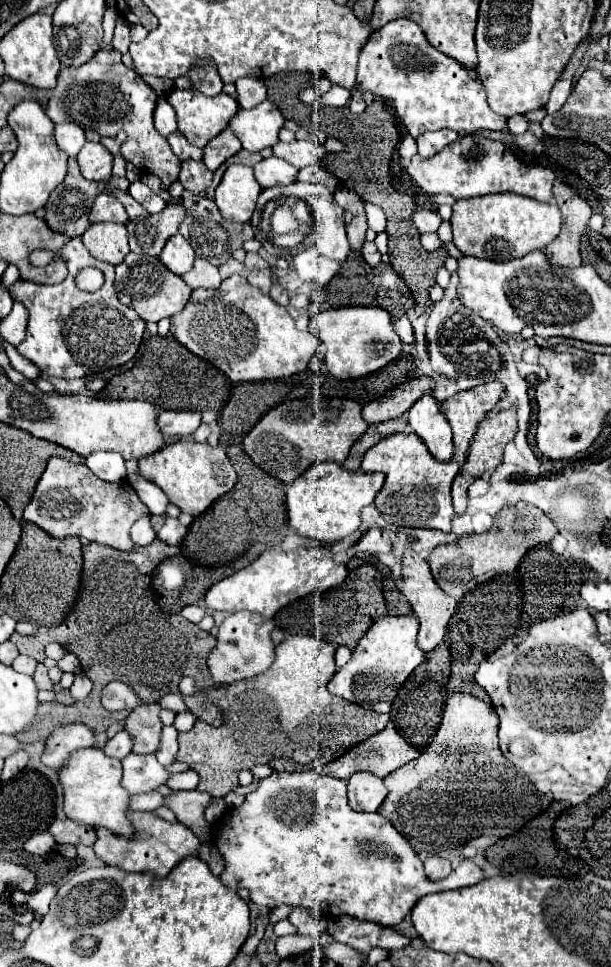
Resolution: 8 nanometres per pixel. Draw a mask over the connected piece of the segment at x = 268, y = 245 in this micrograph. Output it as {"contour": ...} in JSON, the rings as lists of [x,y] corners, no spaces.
{"contour":[[[296,181],[294,185],[274,187],[274,189],[266,189],[266,191],[260,193],[260,197],[258,197],[258,207],[256,207],[256,211],[254,211],[254,217],[252,217],[252,223],[250,223],[250,225],[252,225],[254,233],[256,233],[256,239],[262,243],[262,247],[264,247],[270,255],[274,255],[274,257],[284,257],[284,255],[286,255],[286,249],[276,247],[276,245],[268,239],[268,235],[262,235],[262,229],[260,229],[262,209],[264,209],[270,201],[278,201],[278,199],[284,197],[284,195],[294,195],[296,199],[306,201],[306,205],[310,205],[310,209],[312,209],[316,227],[314,227],[312,235],[308,237],[306,245],[314,243],[314,245],[320,249],[320,253],[324,253],[328,259],[332,259],[332,261],[336,261],[336,263],[344,263],[346,257],[348,257],[348,253],[350,253],[350,243],[348,243],[348,233],[346,233],[346,223],[344,223],[344,211],[342,211],[342,207],[334,201],[334,195],[332,195],[324,185],[314,185],[314,183],[300,183],[300,181]]]}

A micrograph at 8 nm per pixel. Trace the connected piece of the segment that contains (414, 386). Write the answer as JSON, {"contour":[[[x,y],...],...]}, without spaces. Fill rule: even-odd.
{"contour":[[[416,377],[410,379],[394,389],[390,389],[386,395],[378,397],[376,401],[364,405],[362,417],[366,423],[376,425],[382,421],[390,421],[394,417],[400,417],[406,413],[422,395],[434,391],[434,381],[430,377]]]}

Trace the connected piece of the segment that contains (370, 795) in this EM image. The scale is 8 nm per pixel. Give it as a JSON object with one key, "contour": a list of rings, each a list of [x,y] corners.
{"contour":[[[354,773],[348,779],[348,801],[354,811],[378,811],[386,793],[384,781],[372,773]]]}

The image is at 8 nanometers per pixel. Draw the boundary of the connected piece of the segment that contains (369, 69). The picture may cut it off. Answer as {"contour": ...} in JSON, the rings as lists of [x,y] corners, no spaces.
{"contour":[[[410,19],[390,21],[370,35],[360,53],[358,83],[372,95],[392,101],[412,137],[436,129],[452,129],[468,135],[506,129],[506,117],[494,113],[486,105],[486,93],[478,81],[476,69],[468,69],[432,47],[422,29]]]}

